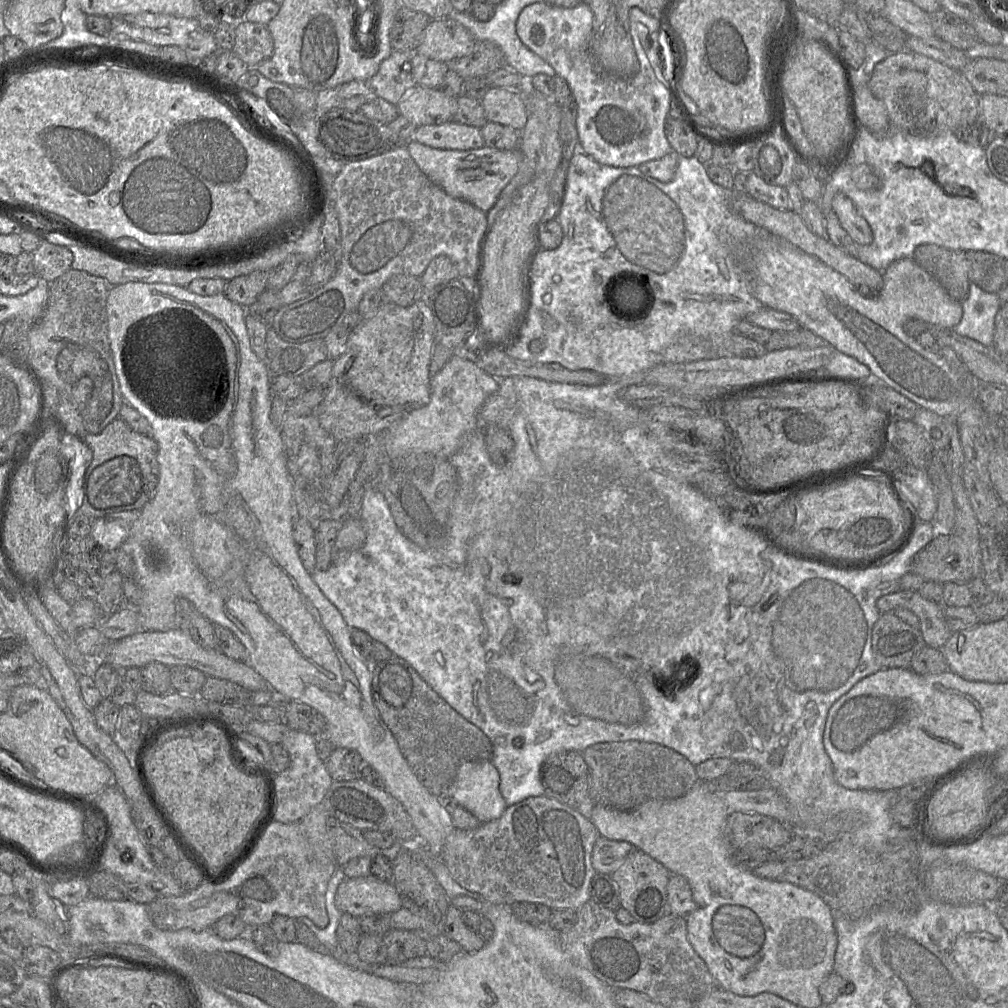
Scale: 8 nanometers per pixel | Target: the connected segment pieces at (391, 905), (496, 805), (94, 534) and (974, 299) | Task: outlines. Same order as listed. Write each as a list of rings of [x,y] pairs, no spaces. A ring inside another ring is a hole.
[[[366,876],[345,878],[338,886],[335,904],[342,914],[360,918],[369,914],[392,914],[402,907],[402,898],[392,882]]]
[[[489,760],[460,766],[446,800],[464,807],[483,824],[499,818],[507,808],[499,790],[499,773]]]
[[[133,509],[93,519],[89,535],[102,547],[104,552],[115,551],[127,539],[140,513],[141,509]]]
[[[975,284],[969,287],[967,298],[961,302],[962,318],[953,328],[956,334],[992,346],[995,317],[1002,306],[997,293],[989,293]]]

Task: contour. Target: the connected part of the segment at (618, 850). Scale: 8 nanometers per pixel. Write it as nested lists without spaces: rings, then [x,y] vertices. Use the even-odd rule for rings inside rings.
[[[599,836],[592,853],[592,865],[597,873],[612,874],[636,848],[627,841]]]

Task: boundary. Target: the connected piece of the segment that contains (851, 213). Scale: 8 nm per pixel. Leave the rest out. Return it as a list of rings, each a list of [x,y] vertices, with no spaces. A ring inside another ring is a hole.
[[[837,193],[832,200],[832,209],[854,243],[868,245],[872,242],[873,233],[869,224],[849,197]]]

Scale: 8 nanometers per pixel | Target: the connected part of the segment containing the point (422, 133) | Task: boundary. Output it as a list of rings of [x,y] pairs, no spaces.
[[[451,120],[416,128],[413,140],[436,149],[470,150],[485,145],[480,129]]]

